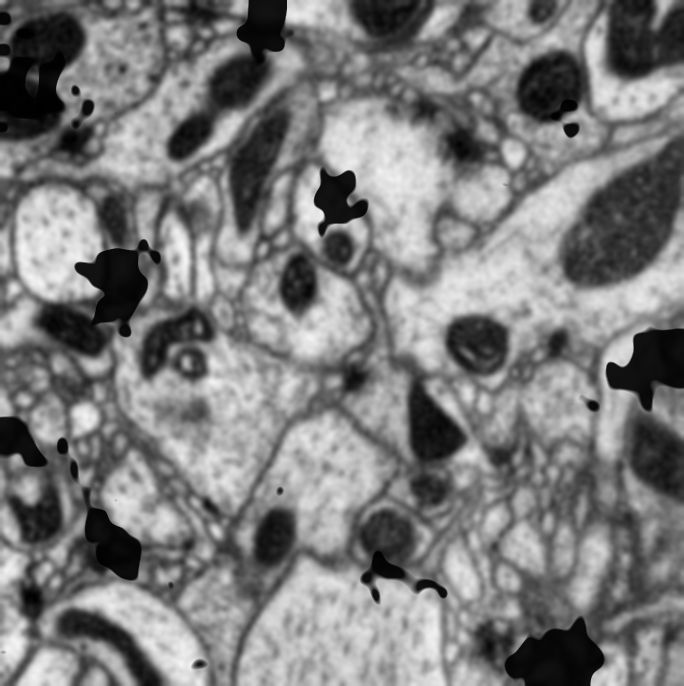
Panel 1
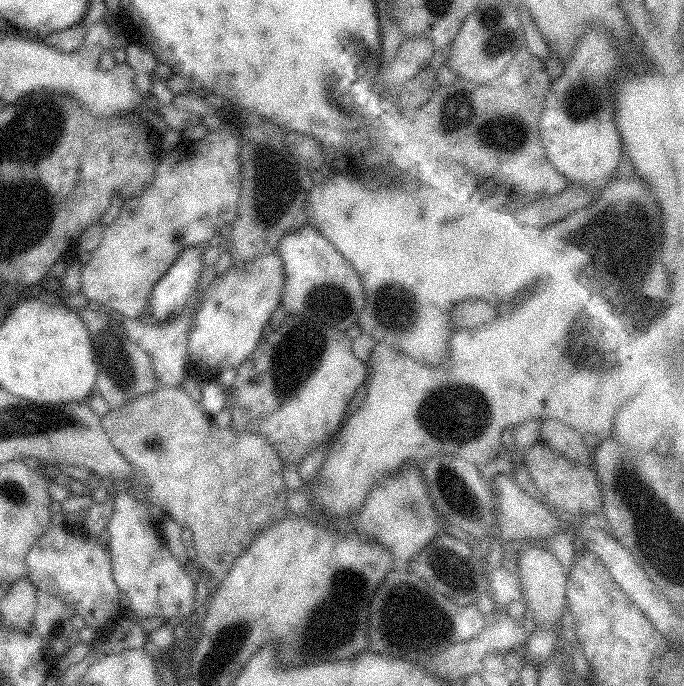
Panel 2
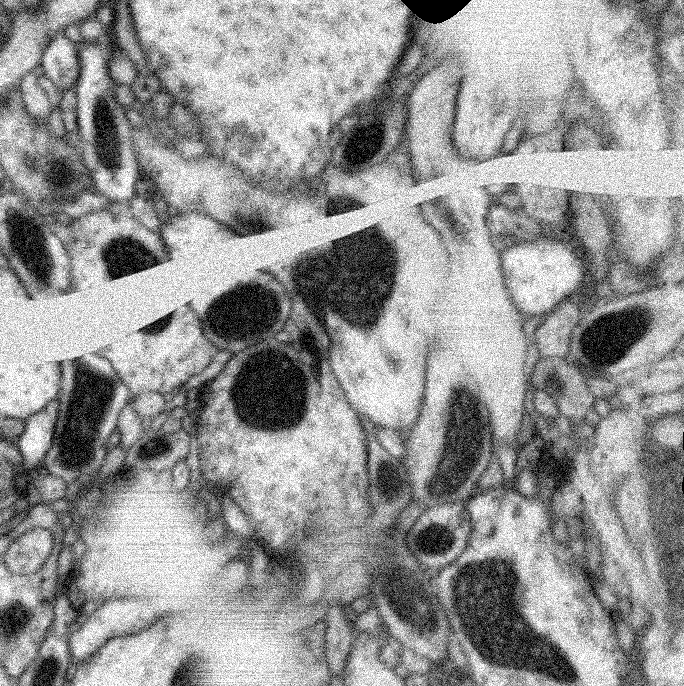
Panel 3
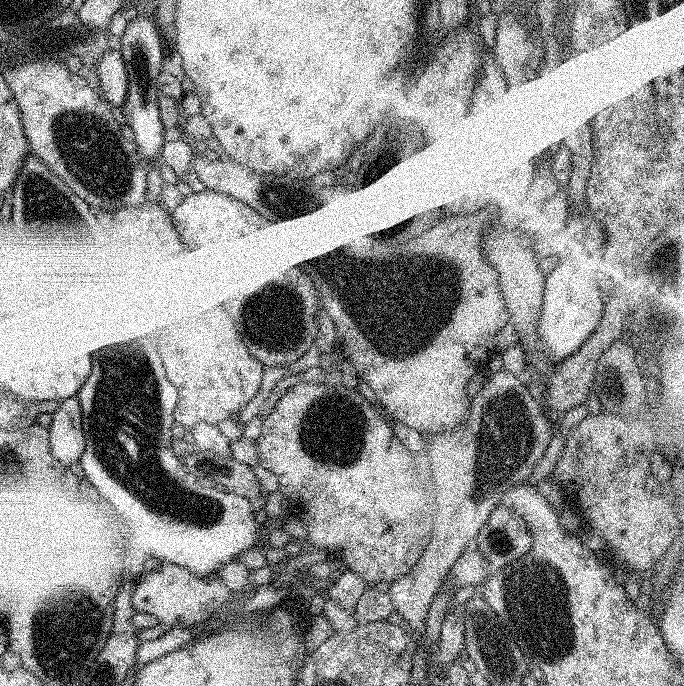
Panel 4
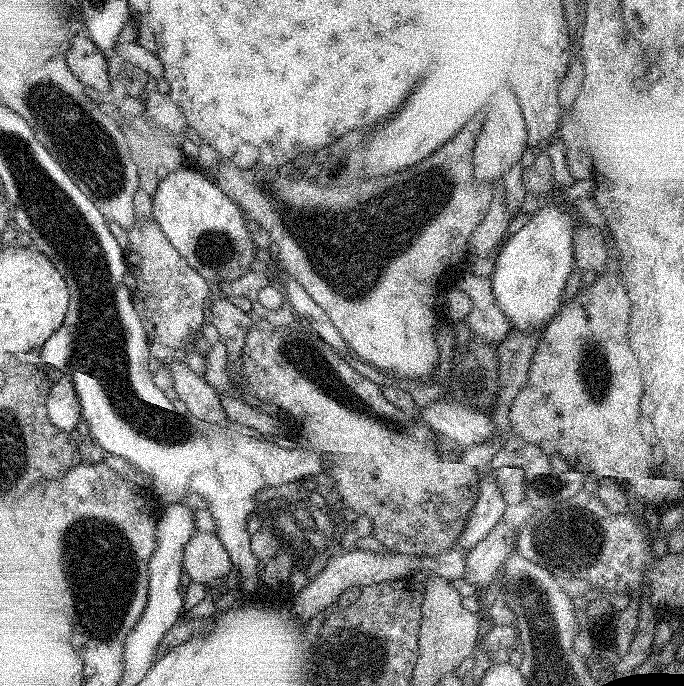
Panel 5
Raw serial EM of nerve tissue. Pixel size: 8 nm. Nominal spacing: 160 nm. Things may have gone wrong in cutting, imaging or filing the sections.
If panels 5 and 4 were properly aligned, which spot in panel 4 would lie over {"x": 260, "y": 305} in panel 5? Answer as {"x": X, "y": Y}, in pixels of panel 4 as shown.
{"x": 305, "y": 380}

